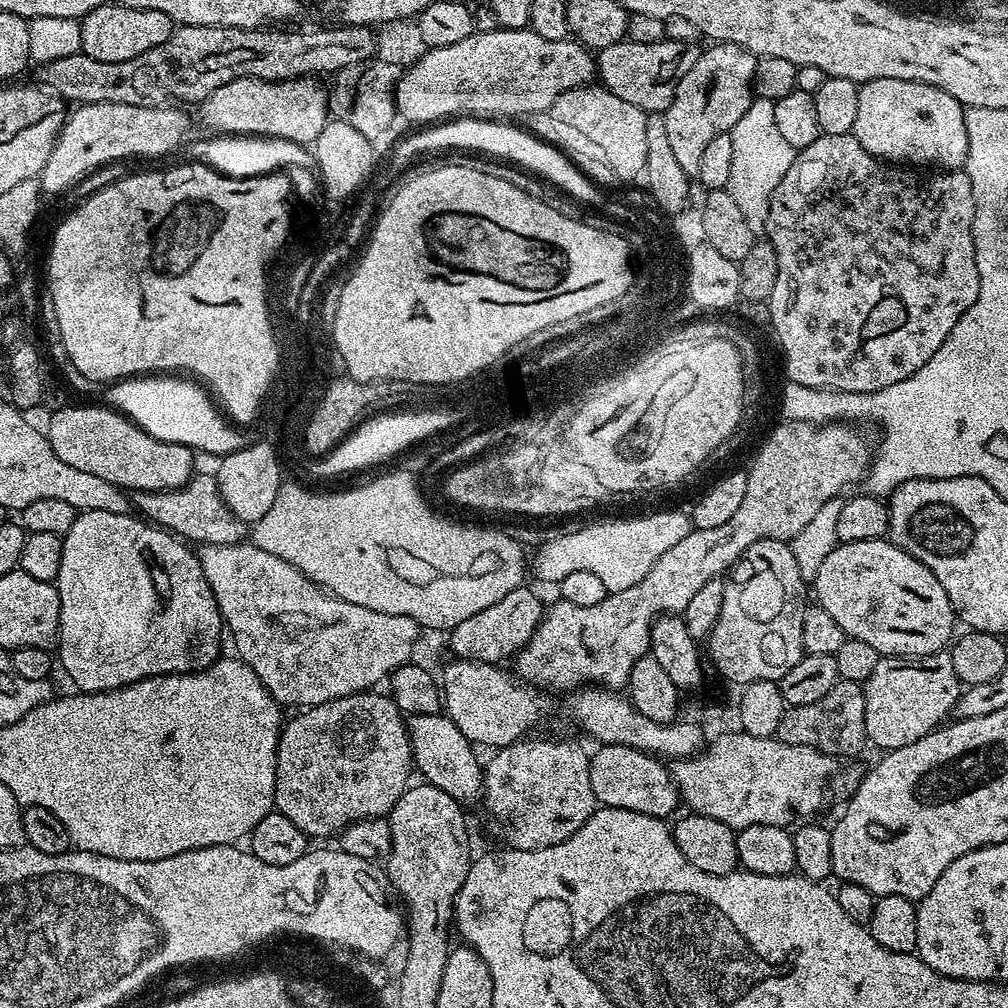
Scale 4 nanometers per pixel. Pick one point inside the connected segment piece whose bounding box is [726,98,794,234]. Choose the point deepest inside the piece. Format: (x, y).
(761, 157)

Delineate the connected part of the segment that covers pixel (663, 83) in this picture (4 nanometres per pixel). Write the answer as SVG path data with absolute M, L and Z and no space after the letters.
M625 38L614 46L599 49L595 57L598 80L603 87L618 94L618 98L631 102L644 112L664 112L674 98L676 83L686 74L690 74L690 66L698 62L701 51L701 45L693 41L674 41L665 38L647 44Z

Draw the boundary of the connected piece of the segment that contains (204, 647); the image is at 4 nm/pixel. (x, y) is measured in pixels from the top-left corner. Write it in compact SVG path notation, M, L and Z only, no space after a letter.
M90 510L77 515L74 526L70 526L70 530L62 537L62 566L58 566L58 574L54 583L58 590L58 602L60 603L58 664L59 667L60 664L64 667L65 674L77 684L75 687L79 691L109 692L115 688L144 680L147 676L169 676L171 672L191 672L193 669L208 668L221 655L222 621L218 602L214 598L210 582L206 580L199 555L193 549L191 552L187 547L189 545L180 536L136 514L123 516L122 514L110 514L106 510Z

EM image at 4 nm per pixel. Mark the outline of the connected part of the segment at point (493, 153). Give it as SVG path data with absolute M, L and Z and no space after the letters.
M460 116L431 126L428 129L400 140L398 164L414 164L416 156L424 152L463 151L501 160L521 169L526 169L546 178L550 183L562 188L568 195L584 204L598 204L603 192L595 181L583 172L558 146L543 141L523 127L512 126L510 122L492 118Z

